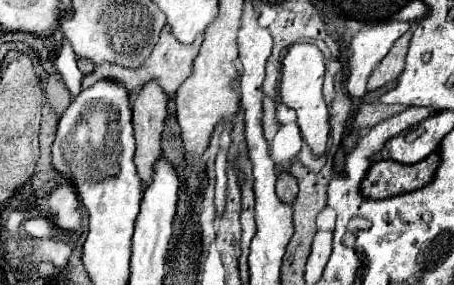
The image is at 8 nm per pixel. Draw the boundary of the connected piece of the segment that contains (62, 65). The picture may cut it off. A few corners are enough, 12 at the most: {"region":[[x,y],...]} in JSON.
{"region":[[68,41],[60,47],[56,69],[74,99],[82,77]]}

